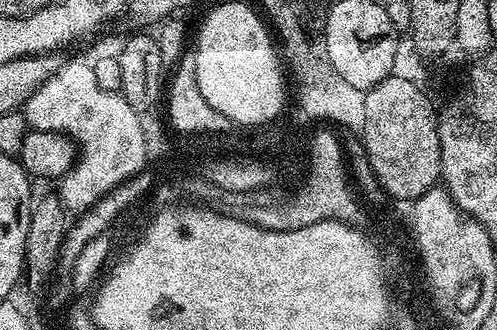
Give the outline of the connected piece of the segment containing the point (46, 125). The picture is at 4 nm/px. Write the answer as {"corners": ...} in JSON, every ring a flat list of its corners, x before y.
{"corners":[[90,62,71,63,66,67,67,64,32,93,21,110,30,130,67,135,80,148,107,151,107,159,80,158,58,184,57,194,68,212,82,213,144,170,143,139,140,135,142,118,140,112,127,104,122,94,106,91,97,85,95,69]]}

